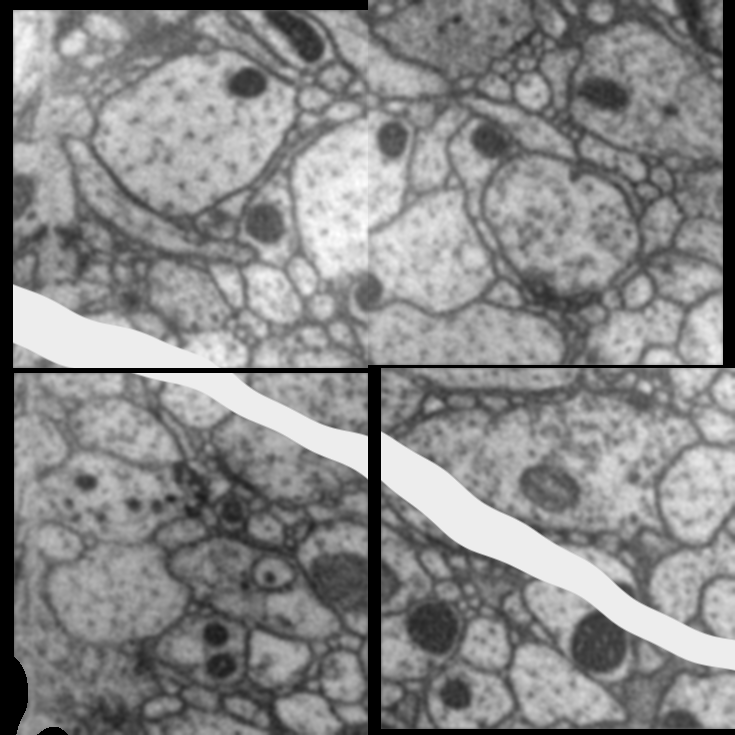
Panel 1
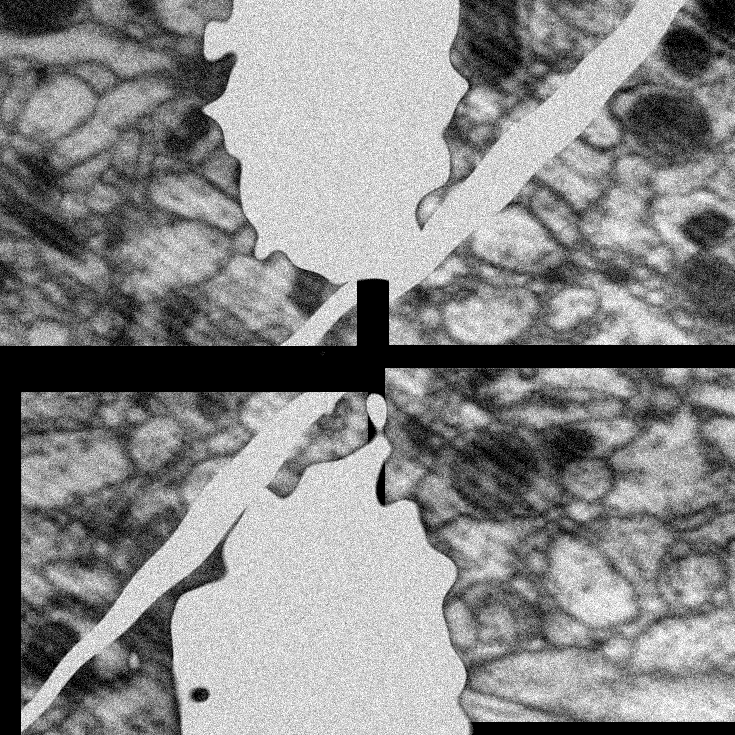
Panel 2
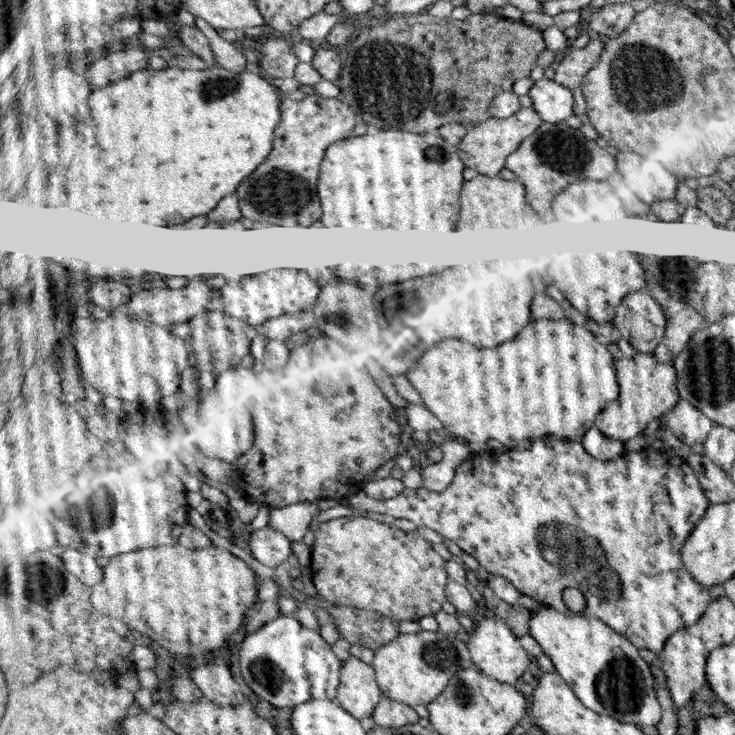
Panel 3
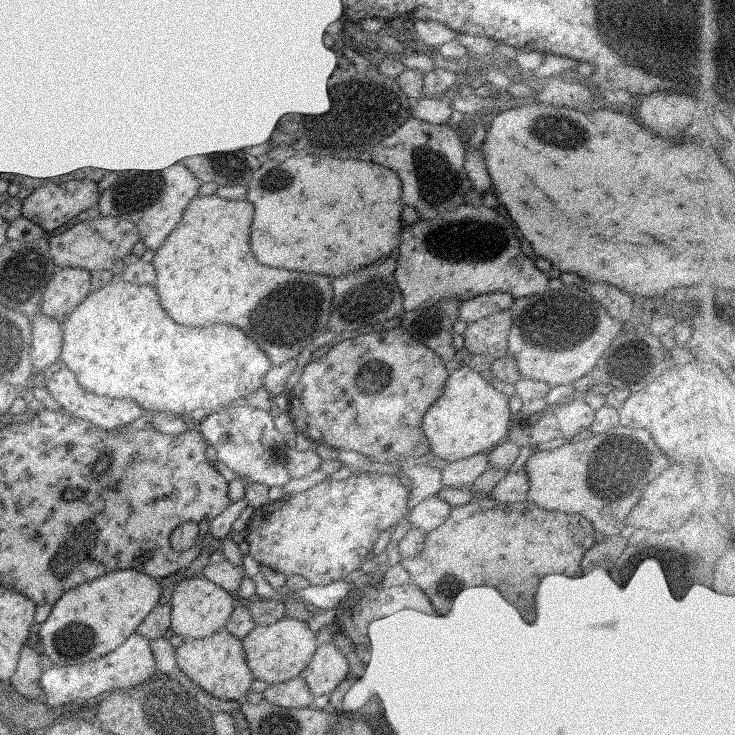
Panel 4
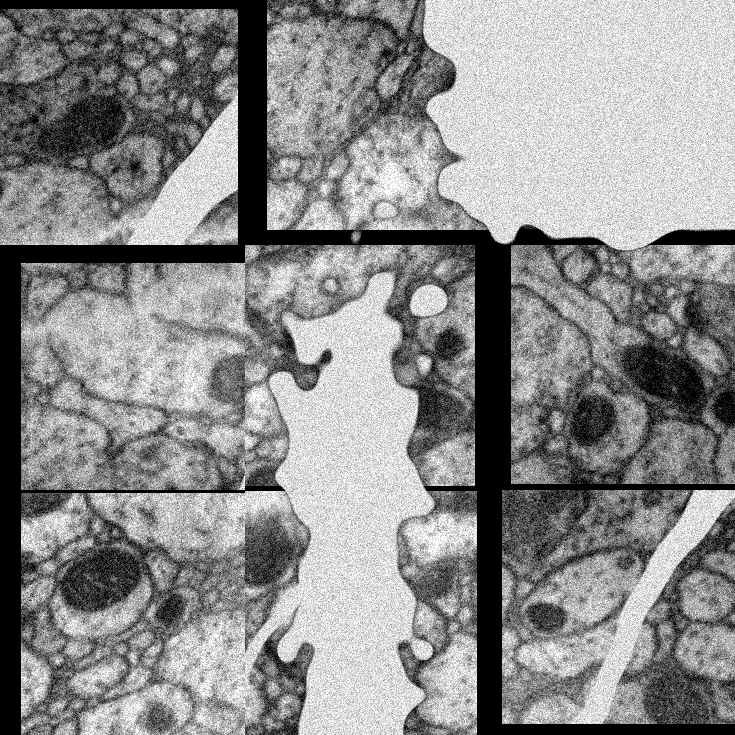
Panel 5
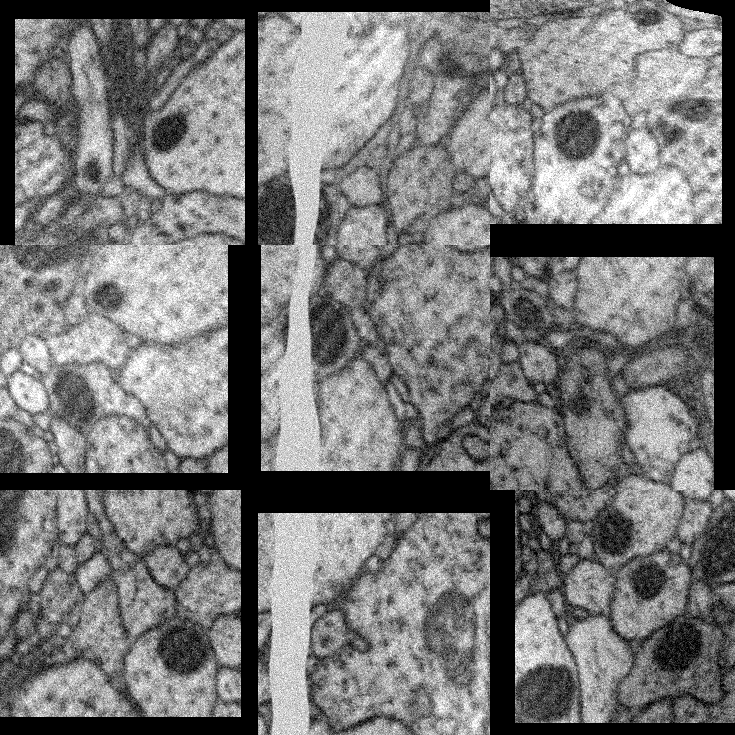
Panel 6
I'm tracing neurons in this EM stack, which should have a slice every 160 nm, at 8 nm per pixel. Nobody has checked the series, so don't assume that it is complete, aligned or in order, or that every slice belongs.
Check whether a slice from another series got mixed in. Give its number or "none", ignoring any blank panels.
2

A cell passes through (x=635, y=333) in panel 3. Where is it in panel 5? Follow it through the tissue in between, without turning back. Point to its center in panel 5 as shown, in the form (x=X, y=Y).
(x=43, y=291)

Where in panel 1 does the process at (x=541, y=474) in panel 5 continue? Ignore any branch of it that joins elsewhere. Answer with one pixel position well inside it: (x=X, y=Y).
(x=572, y=234)

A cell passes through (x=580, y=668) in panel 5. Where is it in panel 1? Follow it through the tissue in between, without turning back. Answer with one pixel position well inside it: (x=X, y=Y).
(x=547, y=688)

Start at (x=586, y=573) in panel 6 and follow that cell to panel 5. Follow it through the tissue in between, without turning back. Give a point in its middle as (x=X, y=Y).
(x=704, y=596)

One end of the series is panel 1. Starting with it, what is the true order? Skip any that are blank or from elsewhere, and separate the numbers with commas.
1, 6, 3, 4, 5

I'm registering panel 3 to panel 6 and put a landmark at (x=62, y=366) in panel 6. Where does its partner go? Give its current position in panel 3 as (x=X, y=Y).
(x=506, y=128)

